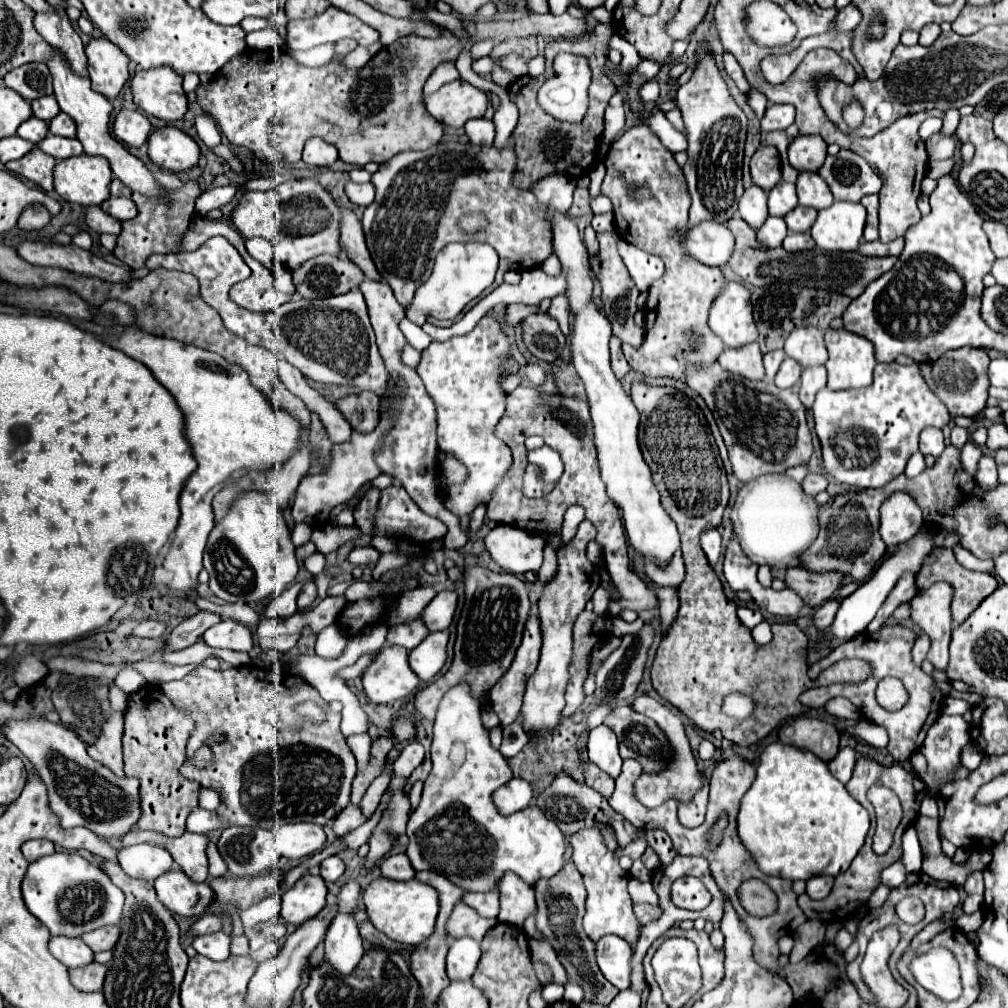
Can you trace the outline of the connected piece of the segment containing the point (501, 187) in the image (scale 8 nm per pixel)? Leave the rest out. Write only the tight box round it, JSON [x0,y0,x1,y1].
[363,140,551,327]

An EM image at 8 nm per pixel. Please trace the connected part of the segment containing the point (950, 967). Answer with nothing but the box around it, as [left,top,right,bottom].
[911,948,961,1002]

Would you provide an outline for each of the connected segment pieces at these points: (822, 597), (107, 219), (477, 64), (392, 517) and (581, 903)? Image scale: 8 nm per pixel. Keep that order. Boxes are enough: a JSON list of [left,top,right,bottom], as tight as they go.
[[785,566,843,608],[85,206,121,234],[473,56,495,76],[373,486,445,544],[535,862,619,1006]]

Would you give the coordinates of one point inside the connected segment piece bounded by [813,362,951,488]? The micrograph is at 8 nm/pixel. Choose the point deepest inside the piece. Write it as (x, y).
(897, 406)

